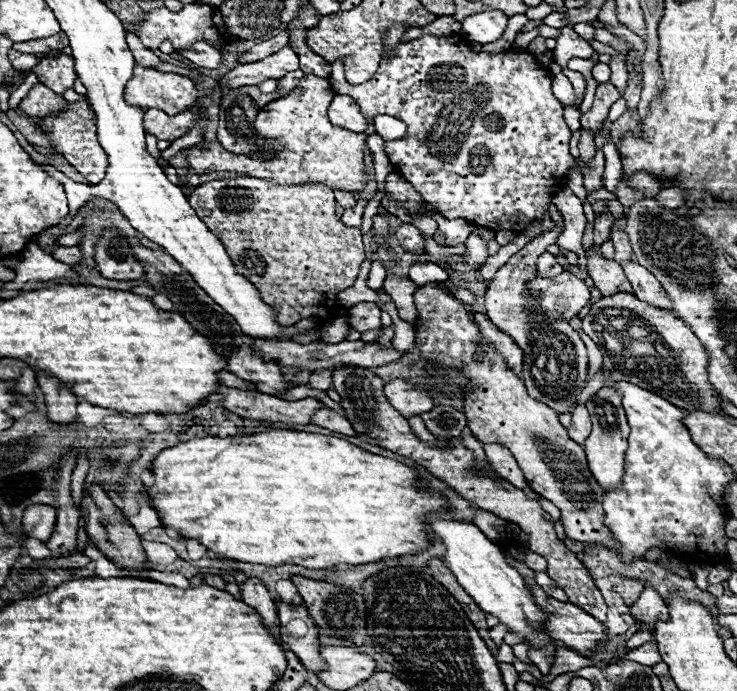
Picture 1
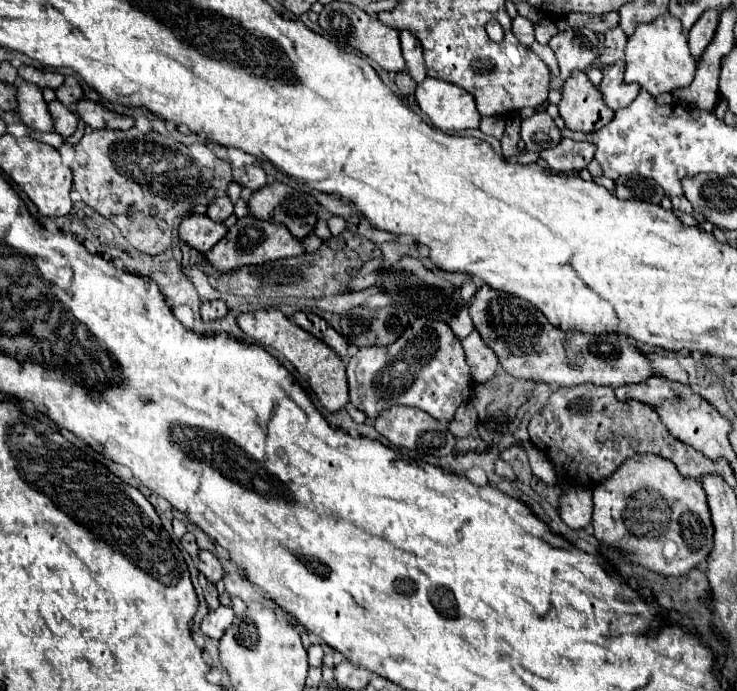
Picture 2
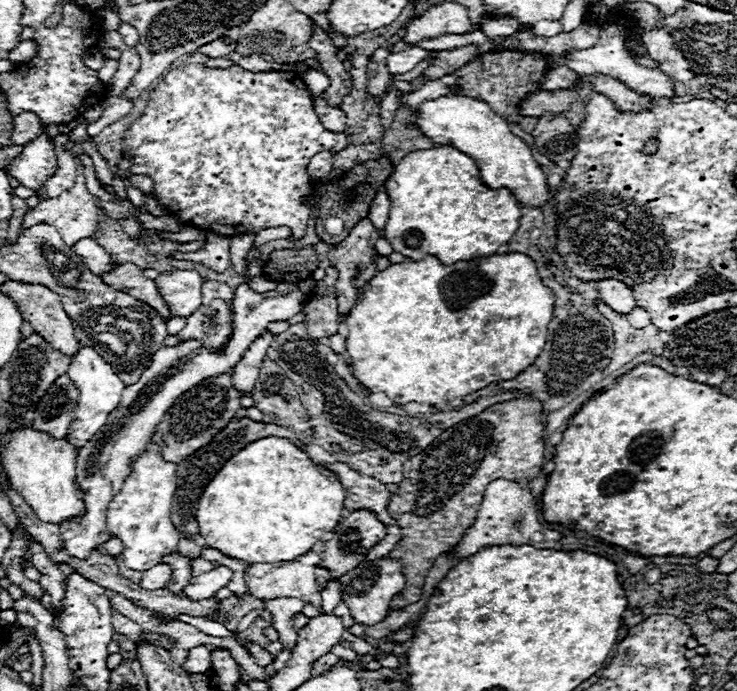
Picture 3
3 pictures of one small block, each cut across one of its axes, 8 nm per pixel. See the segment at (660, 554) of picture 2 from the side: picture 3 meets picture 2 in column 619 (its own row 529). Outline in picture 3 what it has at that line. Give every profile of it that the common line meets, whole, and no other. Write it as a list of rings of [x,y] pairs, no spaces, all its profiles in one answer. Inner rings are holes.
[[[494,480],[488,488],[486,488],[486,496],[478,508],[478,516],[474,520],[474,524],[470,526],[470,532],[464,534],[464,538],[454,546],[456,558],[466,558],[470,554],[476,554],[482,548],[488,546],[504,546],[504,544],[512,544],[512,546],[534,546],[534,548],[546,548],[546,550],[554,550],[558,546],[560,534],[554,530],[544,528],[538,522],[538,508],[534,502],[534,496],[530,494],[530,490],[526,486],[520,486],[516,482],[510,480]]]

